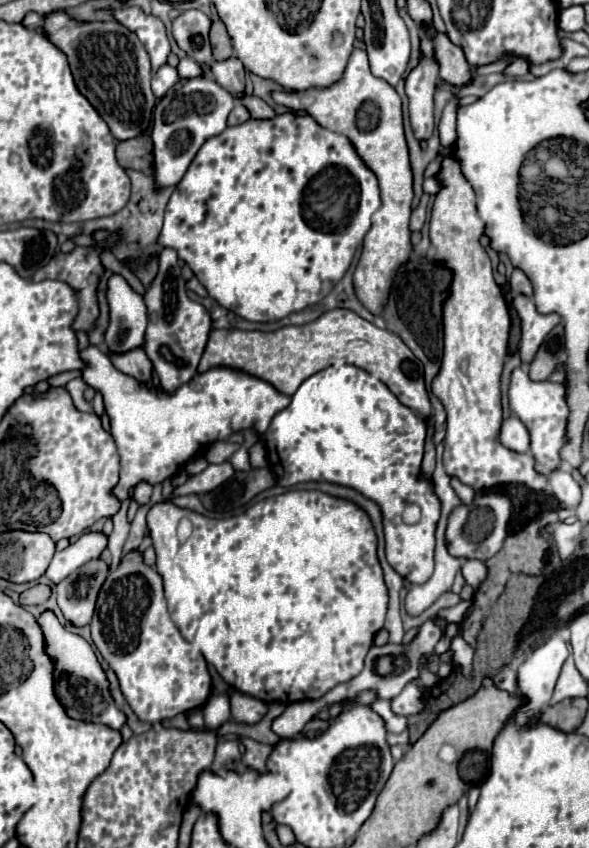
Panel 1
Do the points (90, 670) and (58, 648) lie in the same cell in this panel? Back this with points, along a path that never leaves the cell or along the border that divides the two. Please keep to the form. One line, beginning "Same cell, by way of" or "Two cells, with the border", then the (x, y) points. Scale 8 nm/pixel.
Same cell, by way of (75, 657)

